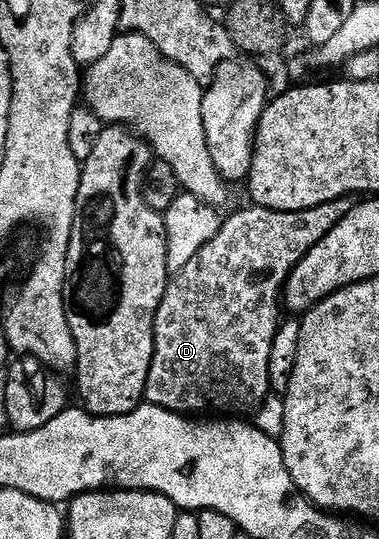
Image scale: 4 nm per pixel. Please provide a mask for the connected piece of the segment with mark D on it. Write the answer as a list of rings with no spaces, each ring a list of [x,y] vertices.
[[[341,197],[332,203],[324,203],[320,207],[304,211],[272,211],[249,207],[250,209],[242,209],[239,213],[232,214],[230,218],[227,216],[215,237],[204,243],[204,247],[200,247],[200,251],[196,251],[196,255],[192,255],[192,259],[188,259],[188,263],[184,263],[184,267],[177,270],[166,284],[164,299],[156,311],[154,320],[154,354],[145,385],[145,400],[151,405],[160,406],[161,409],[183,415],[193,414],[192,411],[242,411],[250,407],[257,408],[270,393],[268,361],[271,358],[273,337],[280,324],[278,305],[280,309],[280,298],[283,296],[290,272],[294,270],[296,263],[300,263],[300,259],[304,259],[304,255],[308,255],[308,251],[312,251],[312,247],[316,247],[316,243],[320,243],[320,239],[324,239],[324,235],[328,235],[328,231],[332,231],[332,227],[336,227],[336,223],[340,223],[340,219],[344,219],[353,211],[354,206],[355,202],[351,198]]]

